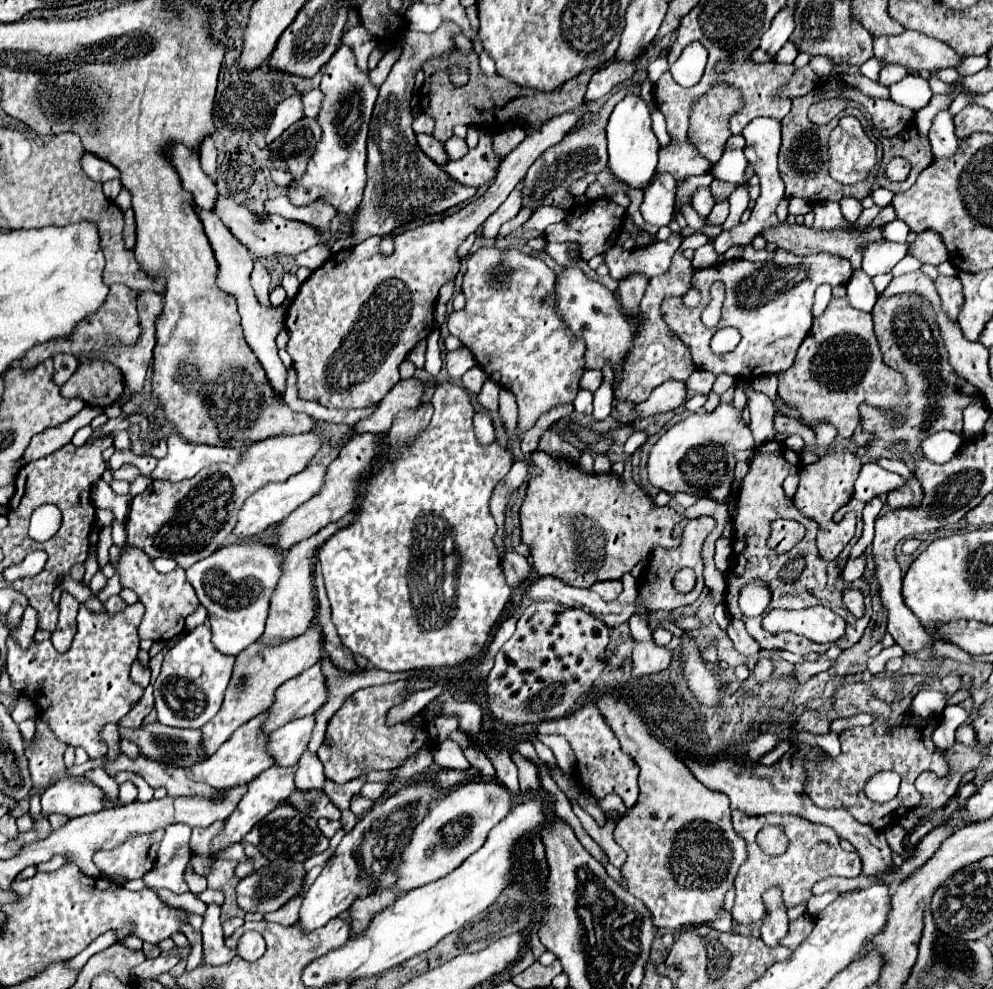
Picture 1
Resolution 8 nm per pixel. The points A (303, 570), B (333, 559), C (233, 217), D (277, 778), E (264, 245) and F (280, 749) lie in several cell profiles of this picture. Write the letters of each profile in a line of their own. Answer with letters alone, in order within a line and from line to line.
A
B
C E
D
F

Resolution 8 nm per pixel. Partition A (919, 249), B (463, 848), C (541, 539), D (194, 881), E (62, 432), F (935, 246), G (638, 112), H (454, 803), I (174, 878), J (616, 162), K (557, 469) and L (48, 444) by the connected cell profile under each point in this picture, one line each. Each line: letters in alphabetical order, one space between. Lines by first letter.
A F
B H
C K
D
E L
G J
I

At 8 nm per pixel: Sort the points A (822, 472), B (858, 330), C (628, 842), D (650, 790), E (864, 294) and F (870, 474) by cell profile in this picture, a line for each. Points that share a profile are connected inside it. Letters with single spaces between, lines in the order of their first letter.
A
B
C D
E
F

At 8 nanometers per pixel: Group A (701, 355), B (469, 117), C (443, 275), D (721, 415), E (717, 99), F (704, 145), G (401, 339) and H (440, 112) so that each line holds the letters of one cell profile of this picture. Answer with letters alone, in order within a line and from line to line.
A
B H
C G
D
E F

